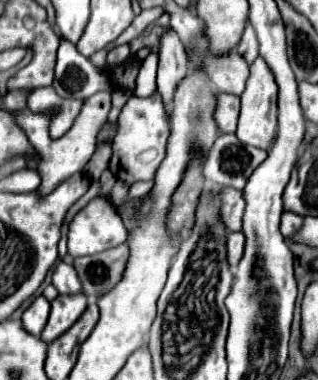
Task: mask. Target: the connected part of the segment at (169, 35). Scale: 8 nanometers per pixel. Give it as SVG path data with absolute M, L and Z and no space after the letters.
M166 27L158 47L158 93L162 95L168 111L170 111L170 99L174 97L174 87L178 79L186 75L186 71L188 63L184 45L178 39L176 31L172 27Z

